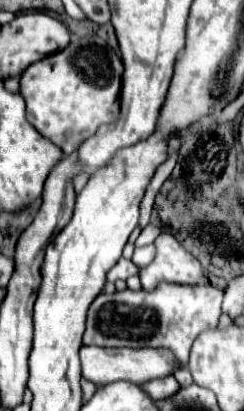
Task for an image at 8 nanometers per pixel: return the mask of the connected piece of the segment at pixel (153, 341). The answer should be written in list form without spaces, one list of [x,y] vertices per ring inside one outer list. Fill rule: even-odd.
[[[159,282],[155,290],[117,290],[115,294],[105,294],[101,292],[93,304],[89,306],[87,312],[87,330],[83,334],[83,344],[93,344],[93,346],[103,346],[103,348],[167,348],[173,352],[175,360],[173,364],[177,368],[187,366],[189,362],[189,352],[195,342],[195,338],[201,334],[205,328],[213,328],[219,322],[221,316],[221,300],[223,300],[223,290],[211,286],[211,284],[169,284],[169,282]]]

